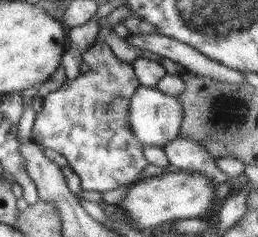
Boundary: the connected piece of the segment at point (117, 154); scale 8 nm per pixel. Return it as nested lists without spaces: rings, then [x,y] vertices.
[[[96,42],[87,49],[83,53],[83,61],[88,65],[87,72],[76,79],[66,79],[58,90],[43,98],[42,109],[36,113],[35,127],[31,130],[31,139],[38,146],[65,156],[68,165],[81,179],[81,188],[86,194],[89,191],[105,193],[133,184],[149,164],[143,153],[144,146],[134,137],[129,122],[131,98],[141,84],[132,65],[118,59],[104,42]]]

